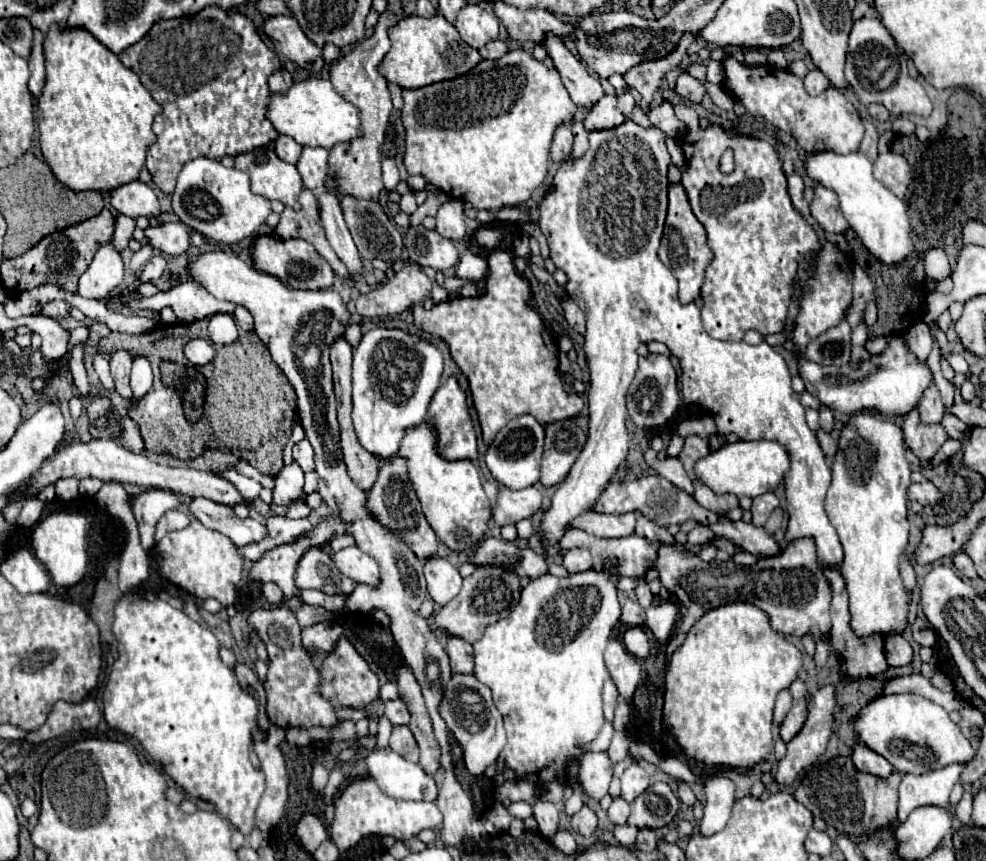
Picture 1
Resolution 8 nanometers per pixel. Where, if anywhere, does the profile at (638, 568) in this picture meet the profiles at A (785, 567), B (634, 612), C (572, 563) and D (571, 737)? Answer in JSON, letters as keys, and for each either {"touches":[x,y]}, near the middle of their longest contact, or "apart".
{"A":{"touches":[659,550]},"B":"apart","C":{"touches":[586,549]},"D":{"touches":[605,567]}}

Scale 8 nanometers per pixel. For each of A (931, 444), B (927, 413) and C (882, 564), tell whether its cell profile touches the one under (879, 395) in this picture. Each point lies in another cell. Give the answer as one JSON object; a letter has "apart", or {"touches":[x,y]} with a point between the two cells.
{"A":{"touches":[908,411]},"B":{"touches":[923,393]},"C":{"touches":[881,415]}}

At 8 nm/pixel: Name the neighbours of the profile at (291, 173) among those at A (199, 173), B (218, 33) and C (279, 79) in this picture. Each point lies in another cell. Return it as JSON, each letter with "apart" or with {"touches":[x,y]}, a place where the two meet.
{"A":{"touches":[249,184]},"B":{"touches":[253,149]},"C":"apart"}

